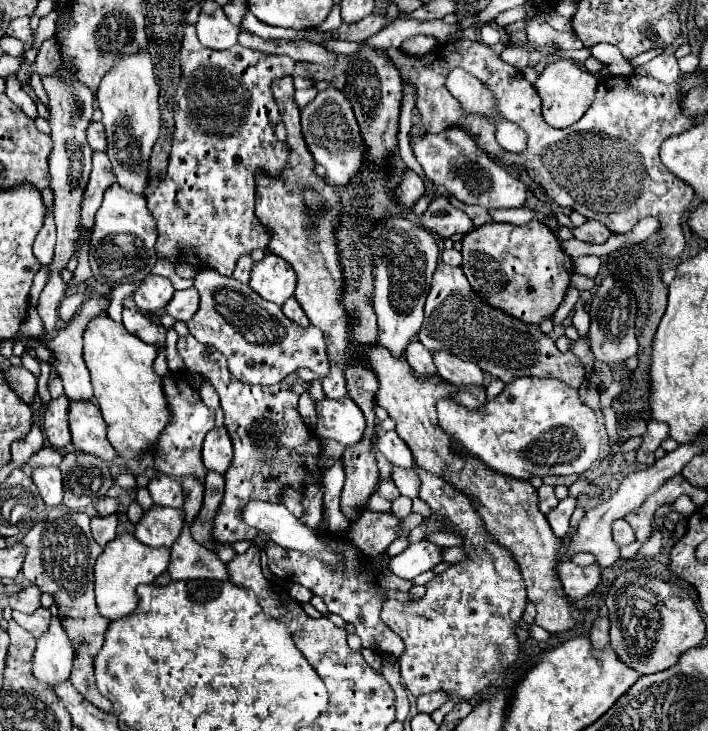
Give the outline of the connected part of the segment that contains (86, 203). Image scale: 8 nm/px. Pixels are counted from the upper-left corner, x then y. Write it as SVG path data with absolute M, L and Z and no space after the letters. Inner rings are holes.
M93 152L93 172L91 172L89 184L85 188L85 198L83 198L83 206L81 206L81 220L79 220L79 234L81 236L75 240L75 250L79 250L83 244L89 242L89 234L95 224L93 216L95 216L97 208L101 206L103 192L111 184L115 184L115 174L111 170L109 156L105 152Z

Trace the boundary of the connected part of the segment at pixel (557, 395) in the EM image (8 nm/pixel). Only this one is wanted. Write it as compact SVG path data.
M519 378L507 384L497 398L487 400L479 412L443 400L439 404L439 422L461 452L479 456L491 468L523 480L547 474L581 476L601 452L595 412L579 400L575 388L557 378Z

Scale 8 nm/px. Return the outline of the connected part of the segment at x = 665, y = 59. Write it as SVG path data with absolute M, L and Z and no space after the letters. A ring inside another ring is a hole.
M663 52L661 56L653 58L651 62L643 64L643 66L637 66L635 68L635 74L641 74L641 76L651 76L651 78L657 78L665 84L673 84L679 80L679 66L677 66L677 58L673 52Z

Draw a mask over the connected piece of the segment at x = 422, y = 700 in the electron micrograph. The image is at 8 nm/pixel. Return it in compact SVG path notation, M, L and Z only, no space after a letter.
M433 692L433 694L423 694L417 698L417 710L431 714L437 708L441 708L447 702L447 696L443 696L443 692Z

